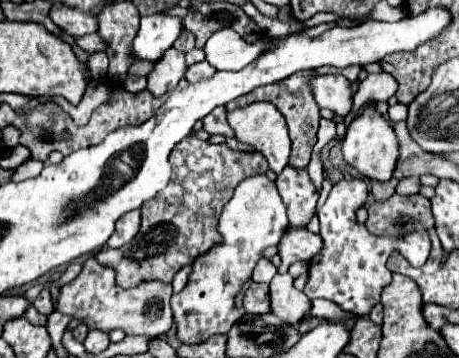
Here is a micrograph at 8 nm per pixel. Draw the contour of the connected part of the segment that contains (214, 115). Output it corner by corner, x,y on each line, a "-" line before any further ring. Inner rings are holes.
219,106
217,110
211,110
205,118
203,118
203,128
209,132
209,134
223,134
223,136
231,136
231,128
225,120
225,108

